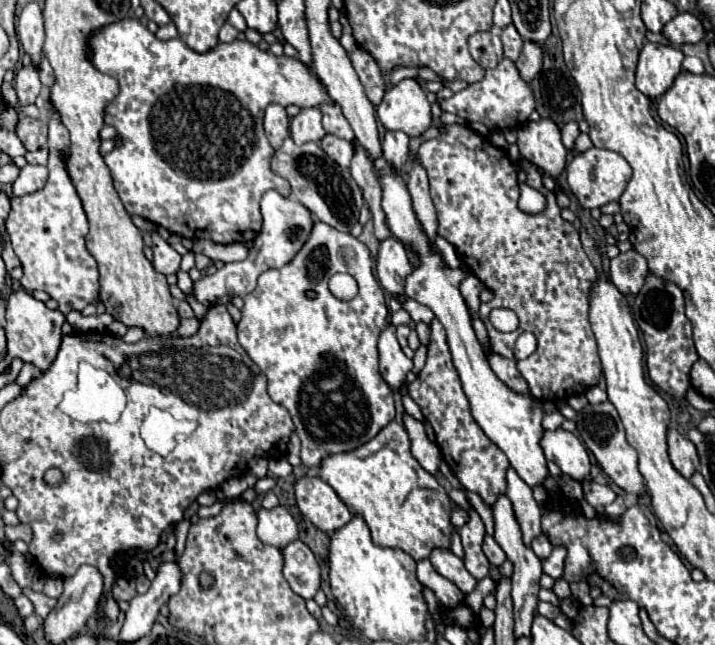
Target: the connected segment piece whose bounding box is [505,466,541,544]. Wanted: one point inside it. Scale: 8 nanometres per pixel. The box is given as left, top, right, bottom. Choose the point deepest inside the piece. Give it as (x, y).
(528, 512)

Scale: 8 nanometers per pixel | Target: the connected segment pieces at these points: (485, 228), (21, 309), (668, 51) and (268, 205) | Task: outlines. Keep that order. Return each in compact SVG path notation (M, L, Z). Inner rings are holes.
M453 124L445 126L445 134L433 140L427 140L417 150L419 164L427 170L429 186L431 186L431 198L437 210L439 220L439 236L443 236L447 242L451 242L465 264L465 268L475 274L491 292L493 300L487 304L481 304L479 318L483 320L491 348L505 356L515 358L515 340L523 332L533 332L537 338L537 350L525 358L517 360L517 370L527 380L529 392L543 402L555 402L555 400L567 400L575 394L583 394L583 390L595 386L601 378L601 362L597 354L595 336L591 332L589 324L589 288L597 278L597 270L589 262L587 254L583 252L579 232L561 218L561 208L555 202L555 194L549 192L543 182L541 174L533 164L527 160L511 162L507 152L501 148L495 148L485 136L477 134L469 126ZM523 166L527 170L527 186L539 190L547 198L547 208L543 214L523 214L517 208L519 200L519 180L517 180L517 168ZM493 308L509 308L519 316L519 328L515 332L503 334L493 328L489 322L489 312Z
M25 290L13 292L7 300L7 322L5 322L7 354L11 358L21 358L23 362L31 362L41 372L45 372L49 368L49 364L55 360L55 354L59 350L59 342L63 338L63 334L61 334L63 322L65 322L63 312L49 310L43 302L35 300Z
M647 42L639 54L637 64L637 88L657 100L673 84L675 76L681 72L683 52L669 44Z
M269 190L261 198L261 214L263 214L263 228L255 238L255 246L249 250L247 260L243 262L229 262L221 270L217 270L211 276L201 276L197 282L193 282L193 298L201 302L203 306L213 306L217 300L229 298L229 296L245 296L251 290L255 290L257 278L269 270L269 268L281 268L295 258L295 254L303 248L303 242L307 242L311 234L311 226L315 224L313 214L297 200L285 198L277 190Z

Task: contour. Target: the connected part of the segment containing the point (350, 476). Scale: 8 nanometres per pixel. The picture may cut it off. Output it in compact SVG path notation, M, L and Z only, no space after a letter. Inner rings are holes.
M393 420L363 446L323 458L319 478L337 492L353 514L363 516L377 546L401 548L415 560L423 560L433 548L449 548L451 500L435 476L417 464L409 448L407 430Z

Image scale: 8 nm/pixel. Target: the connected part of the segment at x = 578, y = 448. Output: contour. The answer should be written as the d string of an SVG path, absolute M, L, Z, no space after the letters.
M563 428L543 430L543 438L539 444L543 448L545 458L555 462L561 468L561 472L565 472L577 482L581 480L591 482L589 478L591 464L589 464L587 450L573 432L567 432Z

